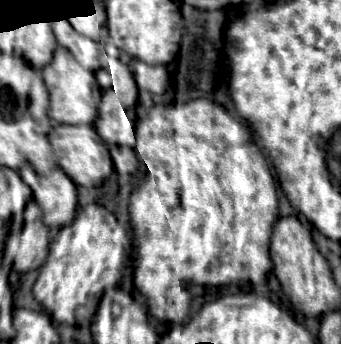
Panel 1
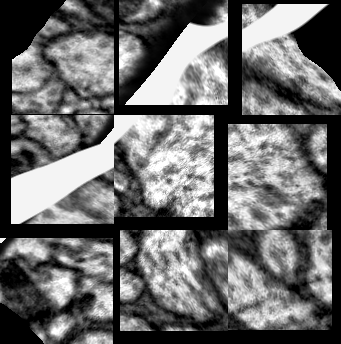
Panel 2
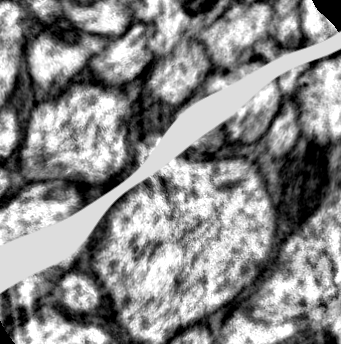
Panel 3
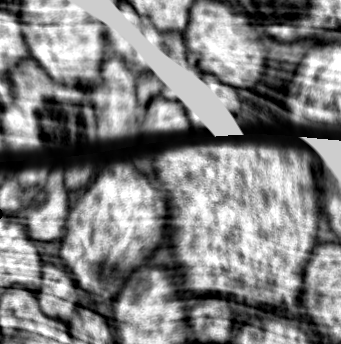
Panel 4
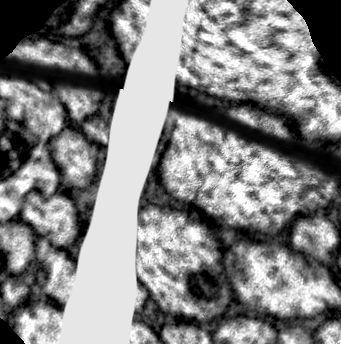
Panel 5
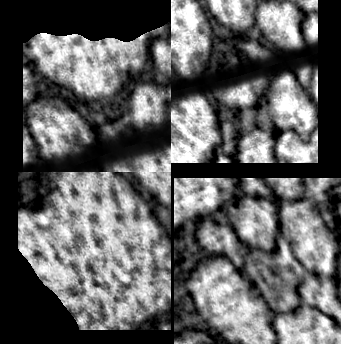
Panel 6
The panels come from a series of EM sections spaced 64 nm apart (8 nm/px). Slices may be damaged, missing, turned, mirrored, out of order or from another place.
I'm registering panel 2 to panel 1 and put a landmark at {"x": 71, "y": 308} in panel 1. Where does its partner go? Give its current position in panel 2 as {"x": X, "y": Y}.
{"x": 200, "y": 301}

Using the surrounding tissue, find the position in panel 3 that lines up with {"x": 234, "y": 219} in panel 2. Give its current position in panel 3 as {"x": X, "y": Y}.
{"x": 126, "y": 279}

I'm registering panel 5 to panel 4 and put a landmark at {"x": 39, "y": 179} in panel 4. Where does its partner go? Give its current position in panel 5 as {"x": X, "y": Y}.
{"x": 28, "y": 259}

